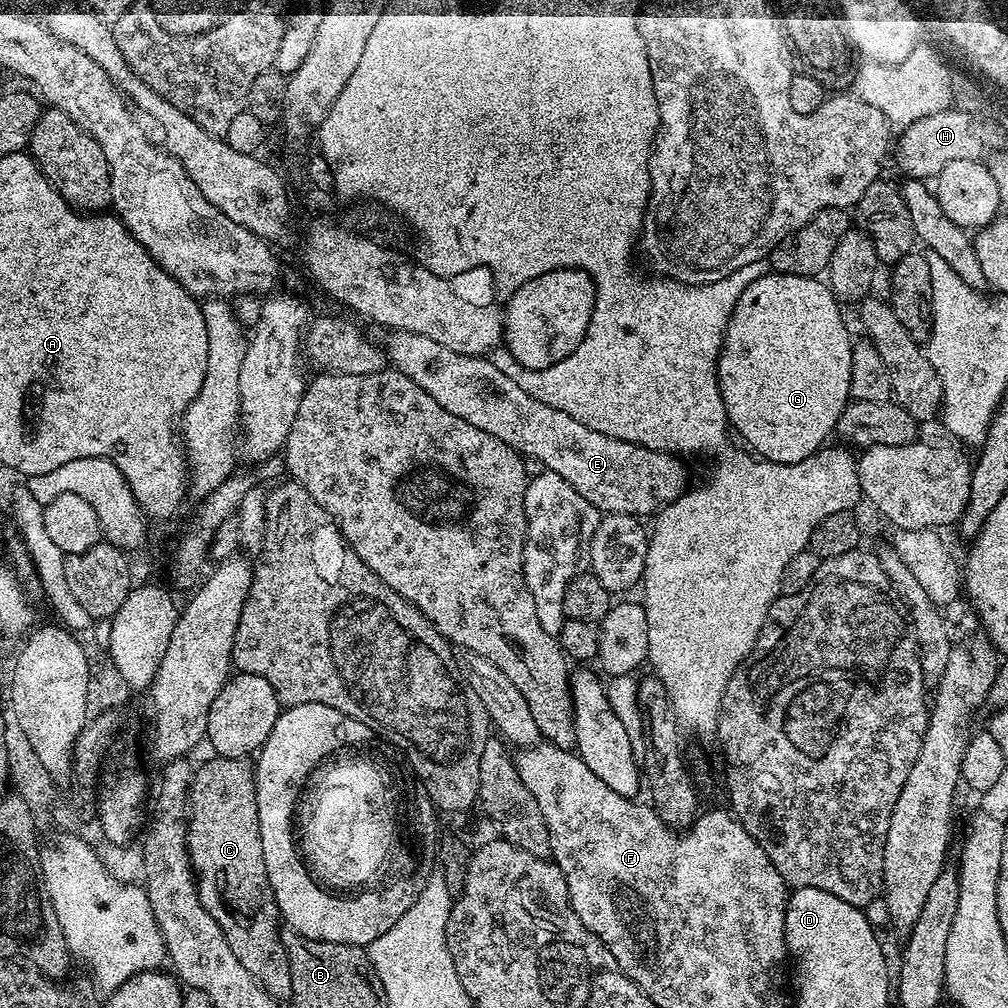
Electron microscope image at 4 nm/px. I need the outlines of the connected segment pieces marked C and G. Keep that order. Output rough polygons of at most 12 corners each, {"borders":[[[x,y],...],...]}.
{"borders":[[[251,759],[190,785],[202,906],[277,1002],[292,998]],[[823,279],[742,290],[716,373],[760,459],[825,447],[852,394]]]}

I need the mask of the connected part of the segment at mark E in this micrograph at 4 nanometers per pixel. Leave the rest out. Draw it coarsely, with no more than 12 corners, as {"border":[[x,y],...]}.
{"border":[[389,331],[442,410],[534,457],[602,514],[651,517],[679,455],[582,426],[499,363]]}

